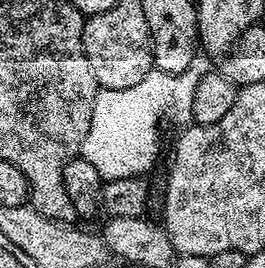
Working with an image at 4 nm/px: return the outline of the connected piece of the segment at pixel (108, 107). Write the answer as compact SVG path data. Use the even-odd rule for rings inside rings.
M198 51L182 73L168 73L152 67L145 70L142 79L133 87L97 90L90 131L83 140L80 155L97 168L104 181L147 174L160 149L158 125L162 113L189 114L199 80L213 69L213 58Z

